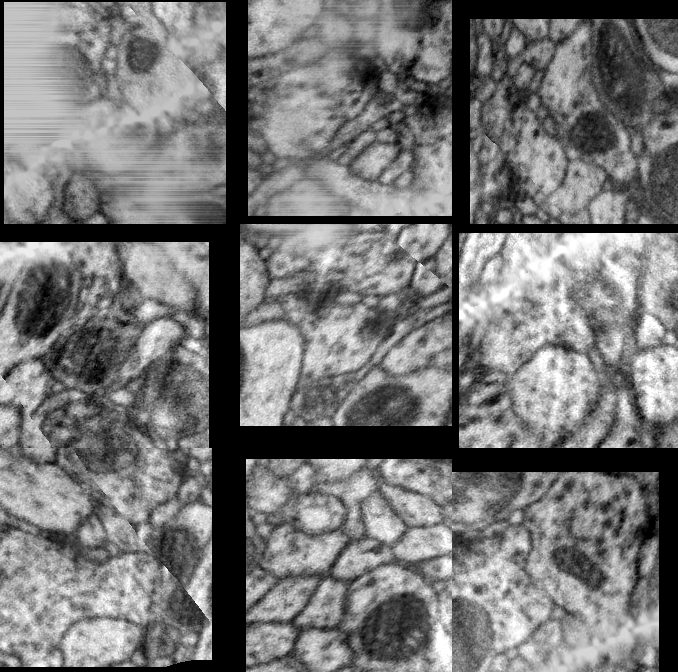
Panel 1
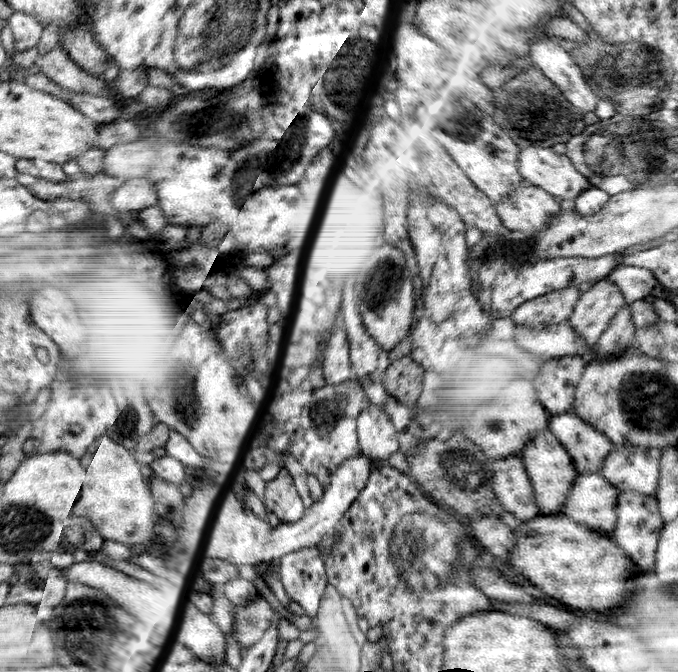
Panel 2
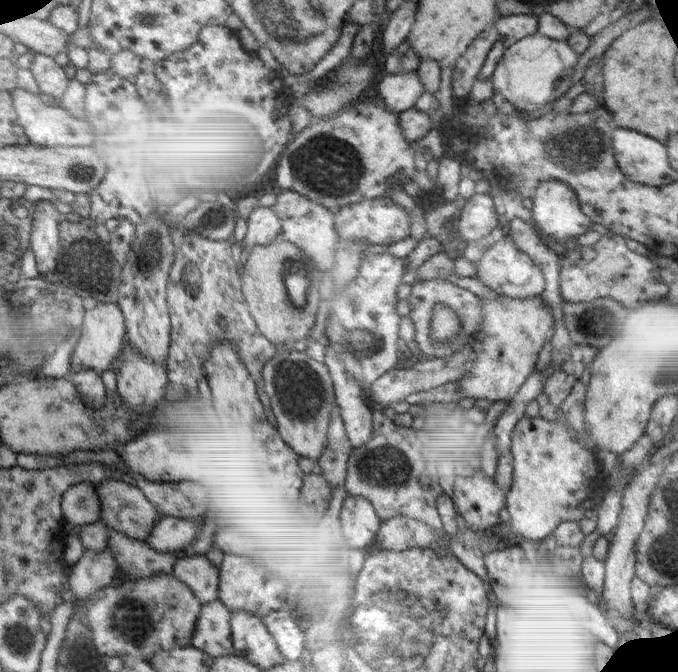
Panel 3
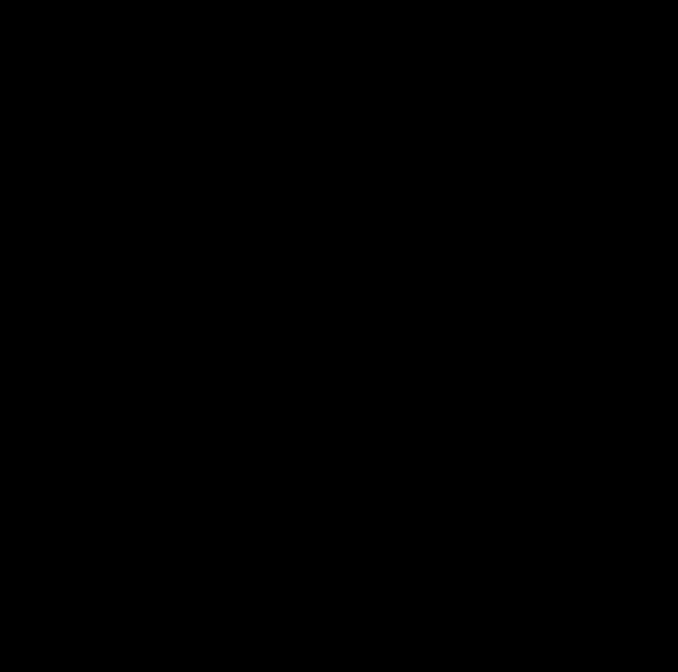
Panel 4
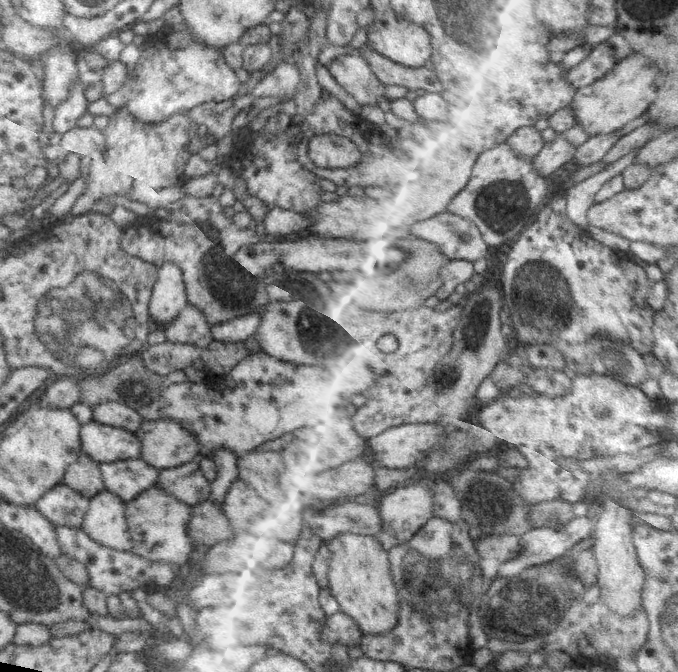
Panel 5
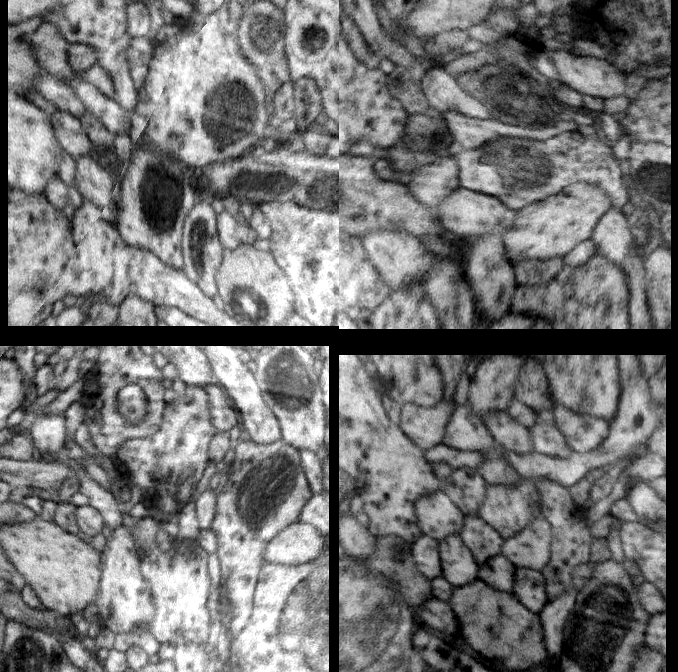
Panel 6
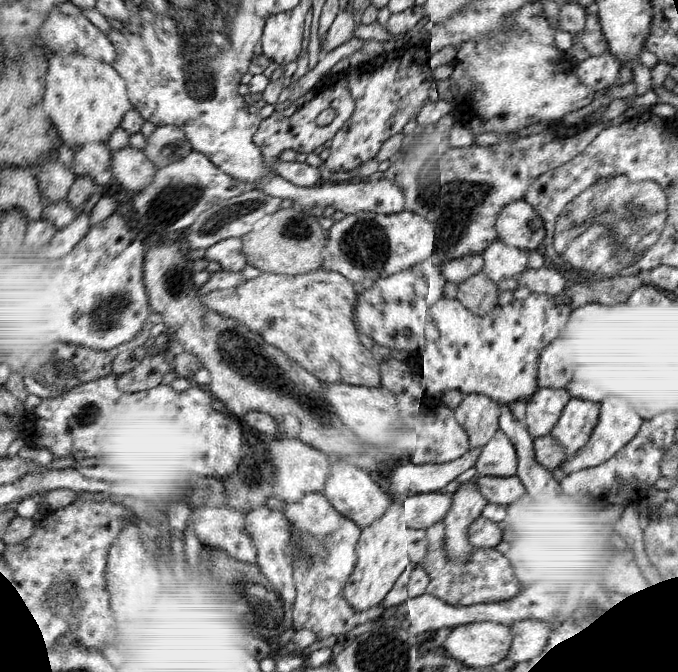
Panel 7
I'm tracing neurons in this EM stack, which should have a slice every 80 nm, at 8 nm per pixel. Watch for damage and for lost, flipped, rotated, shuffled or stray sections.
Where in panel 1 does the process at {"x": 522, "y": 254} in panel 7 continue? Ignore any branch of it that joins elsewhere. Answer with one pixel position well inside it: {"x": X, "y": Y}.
{"x": 28, "y": 203}

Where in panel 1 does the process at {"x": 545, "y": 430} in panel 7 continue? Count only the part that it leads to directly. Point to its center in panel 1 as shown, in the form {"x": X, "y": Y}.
{"x": 364, "y": 555}

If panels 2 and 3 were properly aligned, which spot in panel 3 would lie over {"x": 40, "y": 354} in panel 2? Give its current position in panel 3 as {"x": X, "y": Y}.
{"x": 597, "y": 212}

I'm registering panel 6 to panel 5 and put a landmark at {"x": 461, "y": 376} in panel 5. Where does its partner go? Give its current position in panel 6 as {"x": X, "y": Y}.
{"x": 327, "y": 176}

